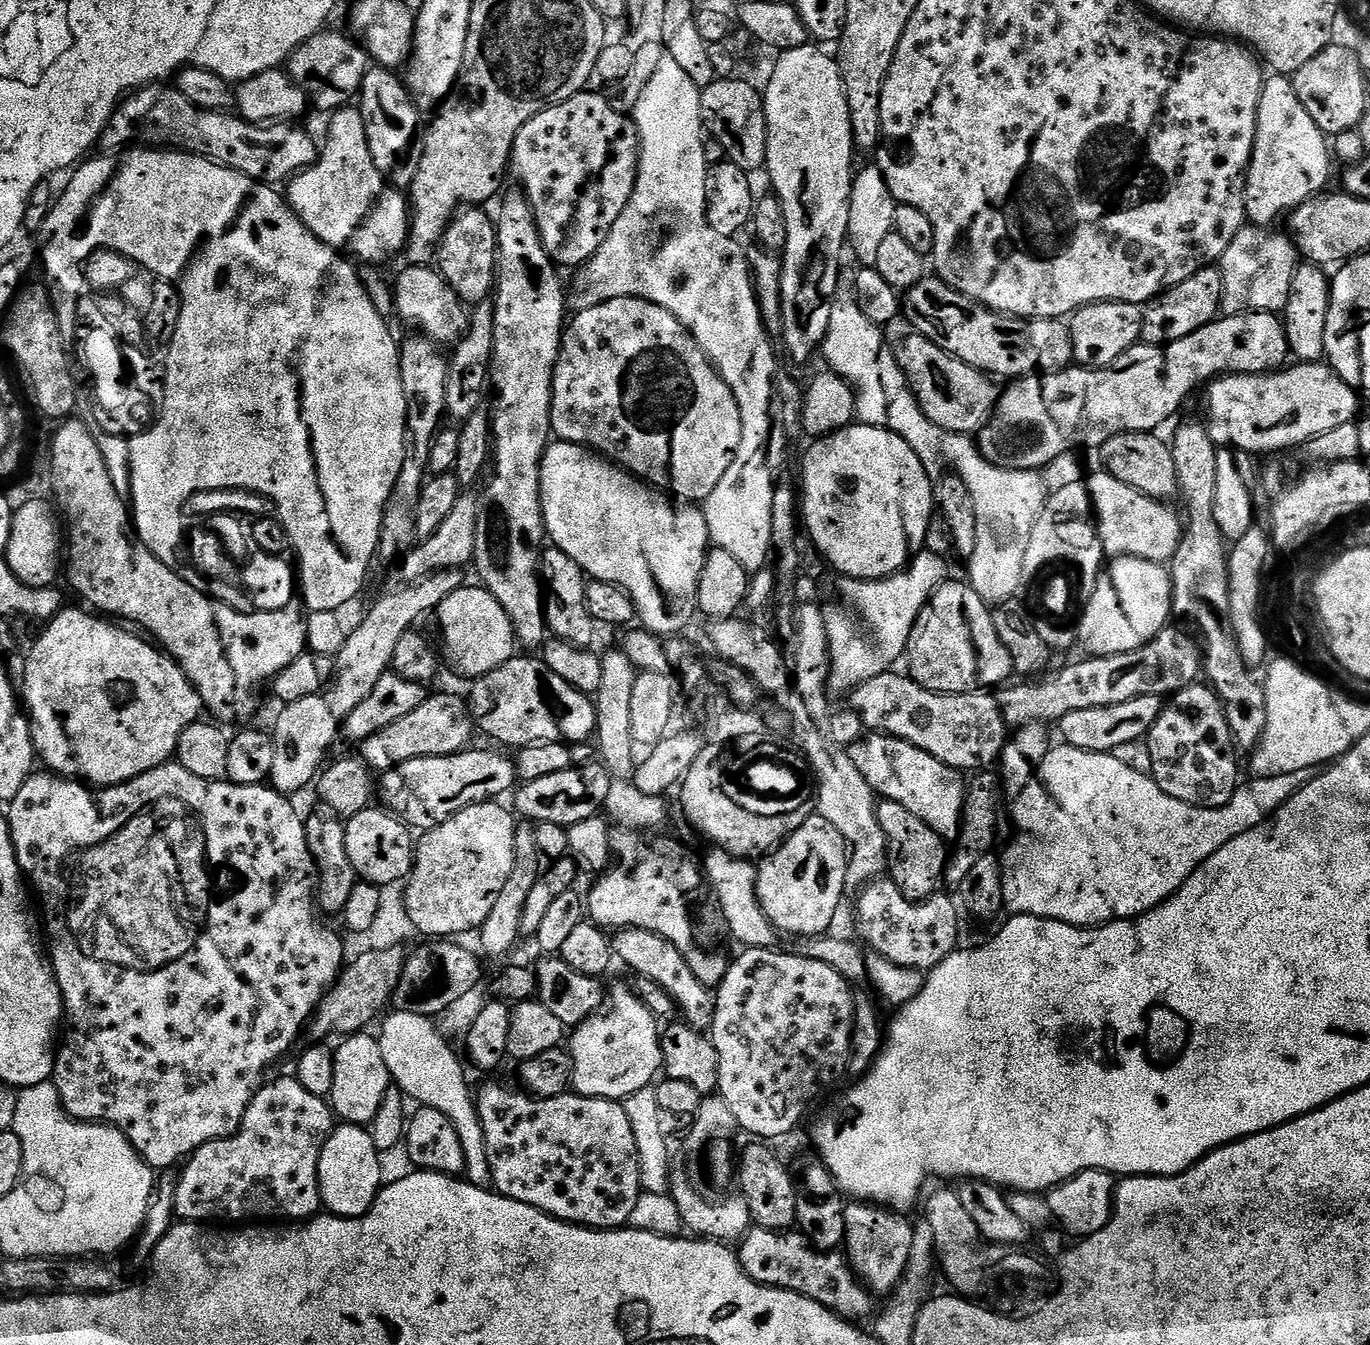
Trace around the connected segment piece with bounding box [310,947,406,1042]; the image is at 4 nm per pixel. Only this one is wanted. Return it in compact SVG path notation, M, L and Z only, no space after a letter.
M403 947L374 950L355 957L340 973L335 988L328 991L327 996L320 1003L310 1024L310 1033L312 1032L313 1036L311 1039L324 1042L329 1039L327 1036L332 1036L335 1032L338 1034L337 1037L343 1038L365 1031L369 1027L367 1024L375 1025L381 1019L385 1011L383 1008L387 1006L388 1000L390 1004L395 997L405 963L406 952Z

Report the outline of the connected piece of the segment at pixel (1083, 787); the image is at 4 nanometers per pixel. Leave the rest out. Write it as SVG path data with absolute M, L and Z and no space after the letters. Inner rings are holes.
M1059 747L1048 751L1032 781L1015 797L1010 816L1020 845L1002 856L1004 902L1009 913L1057 920L1075 928L1130 920L1158 907L1188 881L1206 858L1222 850L1226 842L1265 824L1300 788L1322 773L1316 766L1281 777L1249 778L1237 787L1226 806L1199 808L1170 798L1151 776L1130 770L1107 752Z

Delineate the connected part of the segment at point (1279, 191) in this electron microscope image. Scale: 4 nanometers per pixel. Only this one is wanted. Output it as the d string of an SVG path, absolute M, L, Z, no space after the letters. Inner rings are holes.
M1284 74L1269 75L1258 102L1254 150L1244 187L1245 217L1261 229L1275 225L1272 223L1284 215L1285 219L1327 189L1324 187L1328 184L1332 164L1329 137L1325 136L1318 122L1306 114L1306 106L1298 102L1291 79Z

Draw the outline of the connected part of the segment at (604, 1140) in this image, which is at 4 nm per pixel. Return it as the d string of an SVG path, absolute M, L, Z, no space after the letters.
M484 1084L474 1099L486 1138L492 1188L501 1196L526 1202L567 1224L597 1230L615 1230L627 1225L642 1189L638 1142L634 1142L634 1130L630 1130L630 1118L623 1103L575 1094L542 1100L523 1090L515 1092L504 1084Z

